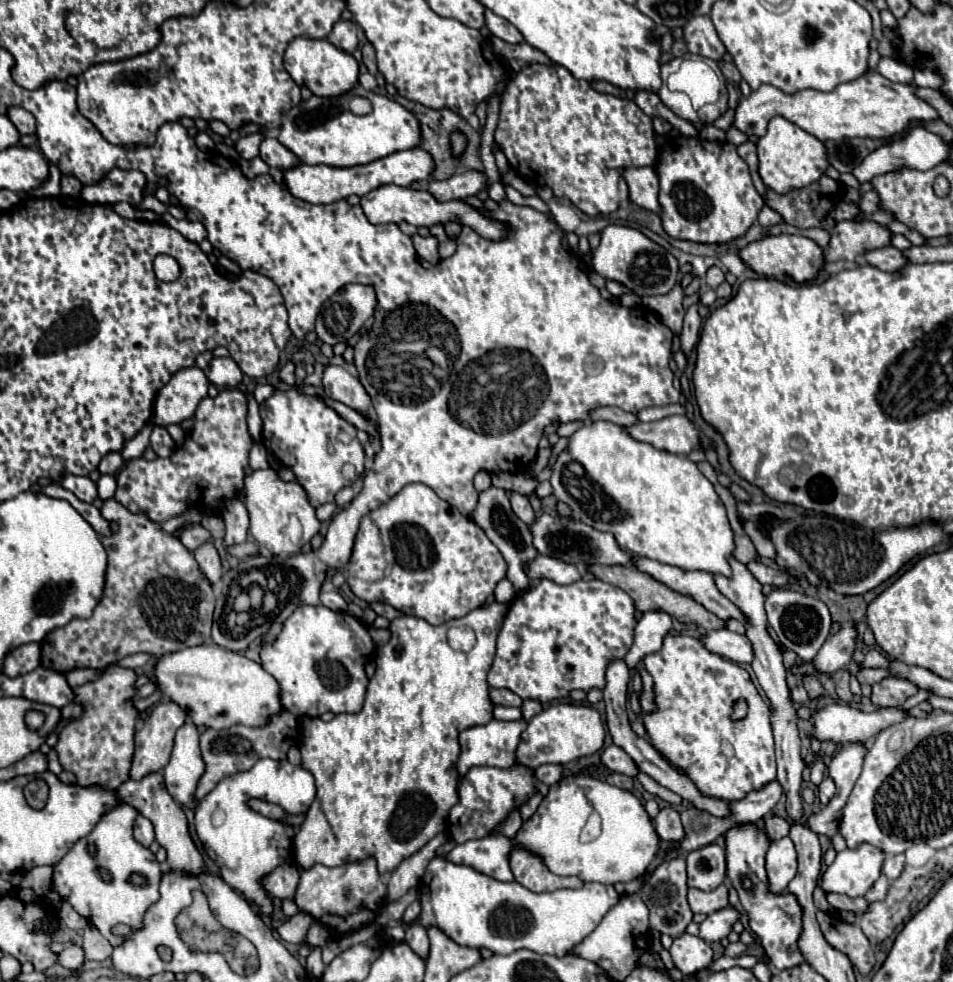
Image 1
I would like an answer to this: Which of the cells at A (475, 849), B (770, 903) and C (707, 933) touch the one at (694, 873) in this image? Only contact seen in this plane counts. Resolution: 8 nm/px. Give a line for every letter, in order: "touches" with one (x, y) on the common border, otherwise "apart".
A: apart
B: touches (725, 864)
C: apart

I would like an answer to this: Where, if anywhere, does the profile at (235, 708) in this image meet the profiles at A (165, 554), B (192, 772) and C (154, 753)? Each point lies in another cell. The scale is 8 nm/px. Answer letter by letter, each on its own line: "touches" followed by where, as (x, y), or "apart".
A: touches (182, 648)
B: touches (191, 721)
C: touches (179, 706)

